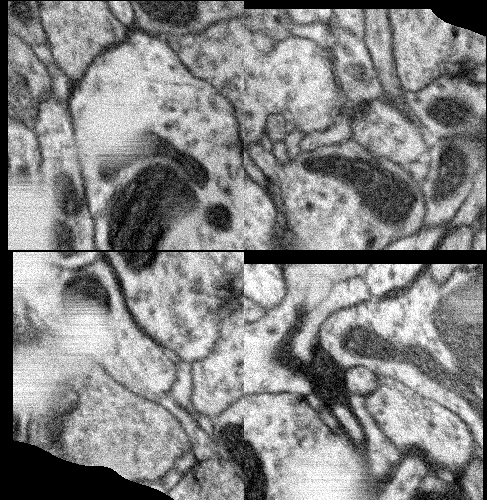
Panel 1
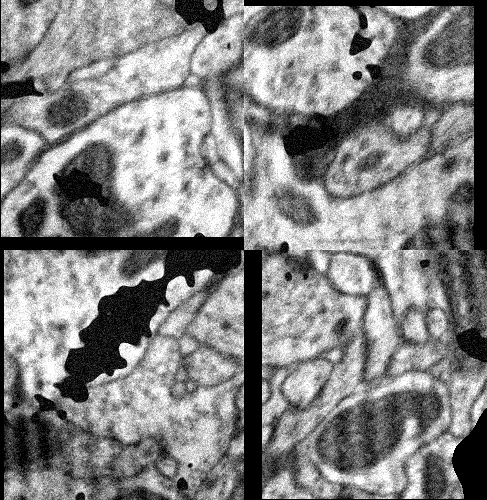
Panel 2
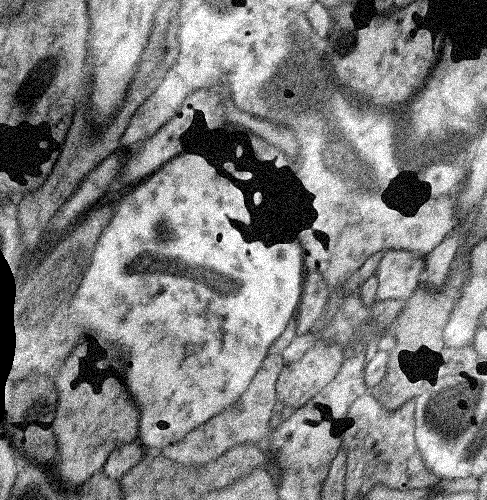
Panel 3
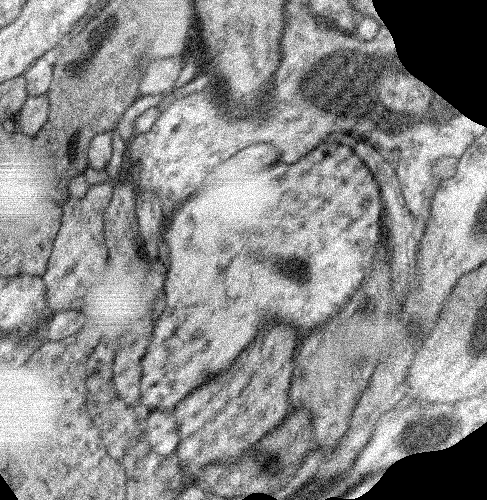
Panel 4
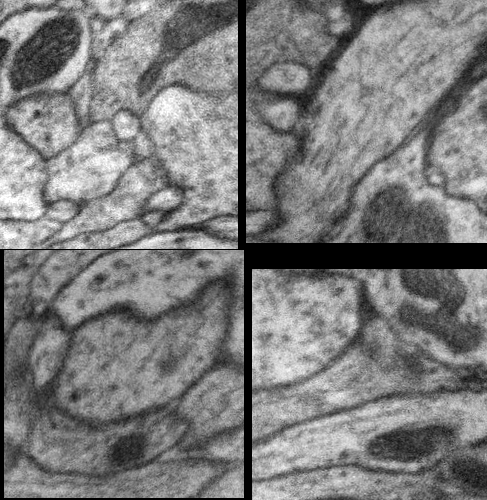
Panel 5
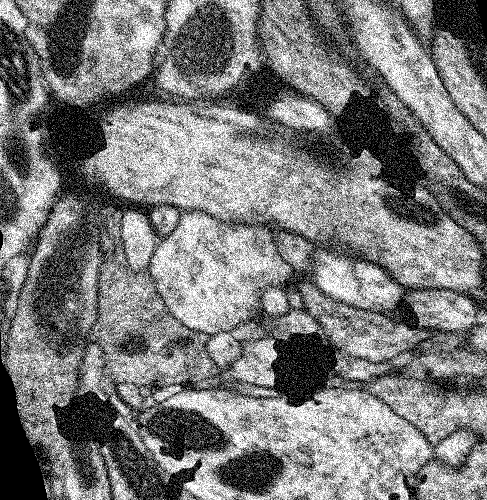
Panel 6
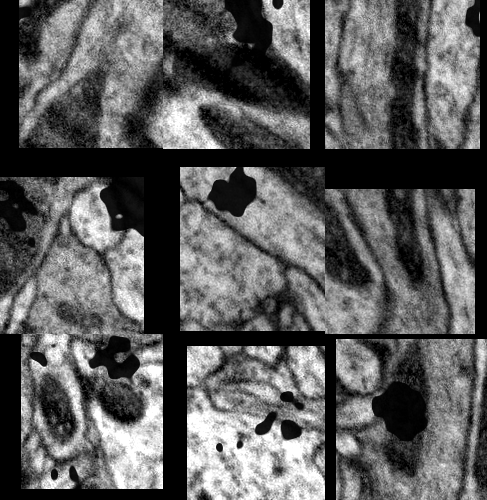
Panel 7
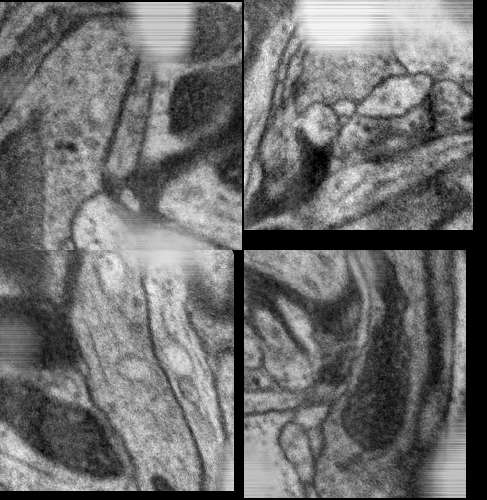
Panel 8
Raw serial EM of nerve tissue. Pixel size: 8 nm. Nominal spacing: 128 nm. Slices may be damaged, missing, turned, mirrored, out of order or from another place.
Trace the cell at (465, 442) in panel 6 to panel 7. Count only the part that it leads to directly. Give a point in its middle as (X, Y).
(351, 480)

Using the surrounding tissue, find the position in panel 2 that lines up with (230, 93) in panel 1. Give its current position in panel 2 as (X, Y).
(125, 379)

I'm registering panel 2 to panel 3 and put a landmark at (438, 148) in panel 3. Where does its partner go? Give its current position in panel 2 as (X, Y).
(337, 159)

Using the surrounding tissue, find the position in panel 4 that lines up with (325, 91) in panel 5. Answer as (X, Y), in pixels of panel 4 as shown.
(204, 60)

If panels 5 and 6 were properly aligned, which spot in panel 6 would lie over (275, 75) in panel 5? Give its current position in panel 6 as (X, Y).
(134, 245)

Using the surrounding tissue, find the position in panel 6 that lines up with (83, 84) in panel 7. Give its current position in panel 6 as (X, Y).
(80, 166)

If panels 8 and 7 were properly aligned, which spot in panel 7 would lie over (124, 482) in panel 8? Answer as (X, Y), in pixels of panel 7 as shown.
(352, 288)

